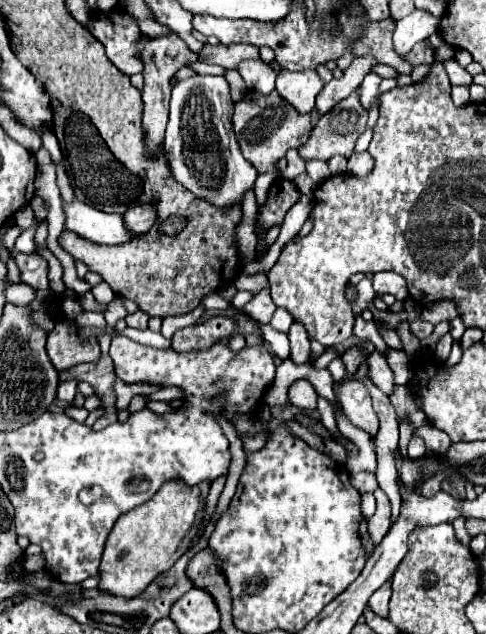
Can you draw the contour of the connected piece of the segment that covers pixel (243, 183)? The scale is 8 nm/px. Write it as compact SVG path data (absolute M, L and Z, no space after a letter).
M193 75L189 79L179 81L173 87L169 123L165 133L165 155L169 161L171 173L183 187L193 191L197 197L207 199L215 207L229 207L231 203L241 203L243 193L251 189L257 179L257 169L253 169L253 165L249 165L249 161L241 155L237 137L233 133L231 117L233 117L233 101L229 97L229 85L225 77Z

